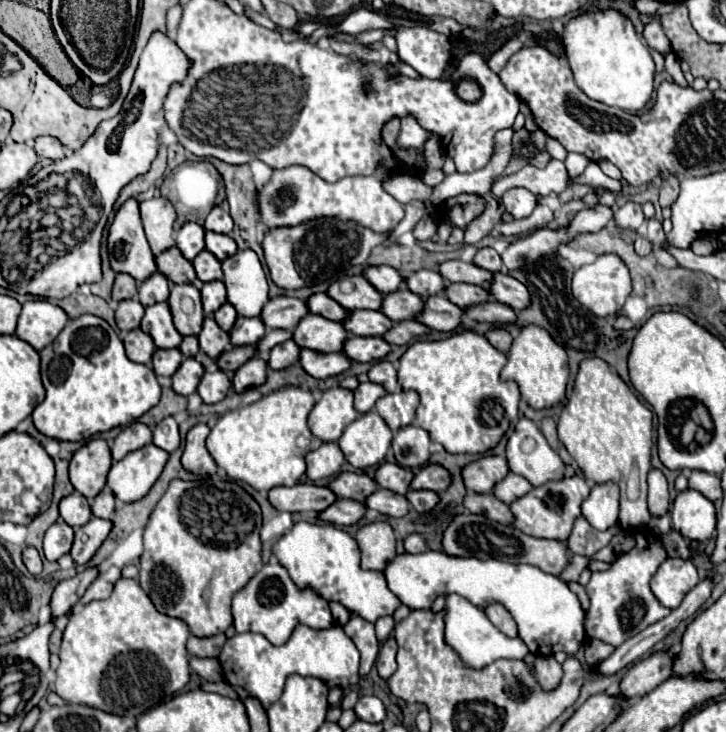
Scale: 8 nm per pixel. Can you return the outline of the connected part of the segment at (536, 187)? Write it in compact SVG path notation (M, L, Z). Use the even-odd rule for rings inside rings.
M551 160L547 168L539 170L533 166L525 166L515 174L507 174L495 180L491 192L495 196L503 196L511 188L527 188L535 198L545 198L551 192L563 192L567 188L567 170L563 162Z

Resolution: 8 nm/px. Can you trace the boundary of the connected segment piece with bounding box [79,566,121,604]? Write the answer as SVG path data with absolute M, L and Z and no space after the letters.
M111 566L105 574L101 574L101 576L87 588L87 592L83 594L83 598L81 598L79 602L81 602L81 604L89 604L89 602L93 602L93 600L105 600L105 598L111 594L115 582L119 580L119 576L121 576L119 572L121 572L119 568Z

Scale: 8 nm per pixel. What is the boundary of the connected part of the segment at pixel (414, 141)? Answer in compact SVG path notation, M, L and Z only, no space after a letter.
M407 116L407 118L401 118L401 134L399 134L399 146L401 148L417 148L417 150L423 150L423 142L427 140L429 132L423 130L415 118Z

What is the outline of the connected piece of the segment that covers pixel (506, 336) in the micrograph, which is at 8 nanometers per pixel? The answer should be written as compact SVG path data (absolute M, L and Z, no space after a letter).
M493 328L493 330L489 330L487 334L487 340L495 346L495 348L499 348L501 352L507 352L509 348L511 348L511 334L509 334L509 330L505 330L505 328Z

